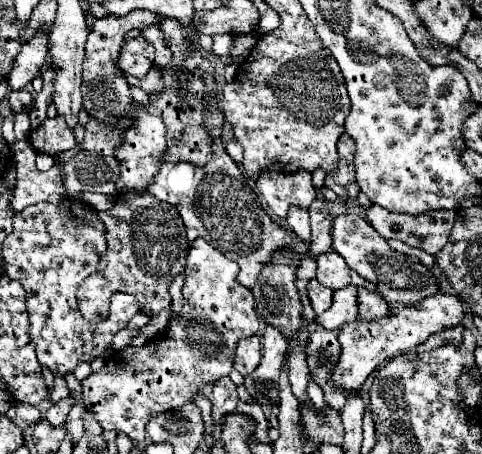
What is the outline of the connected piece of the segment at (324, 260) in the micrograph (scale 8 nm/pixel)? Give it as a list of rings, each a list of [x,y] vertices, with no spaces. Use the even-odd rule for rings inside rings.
[[[320,253],[316,257],[316,279],[326,285],[328,289],[342,289],[346,285],[356,285],[356,287],[366,287],[372,293],[376,293],[376,285],[370,281],[364,281],[354,269],[346,265],[346,261],[338,253]]]

